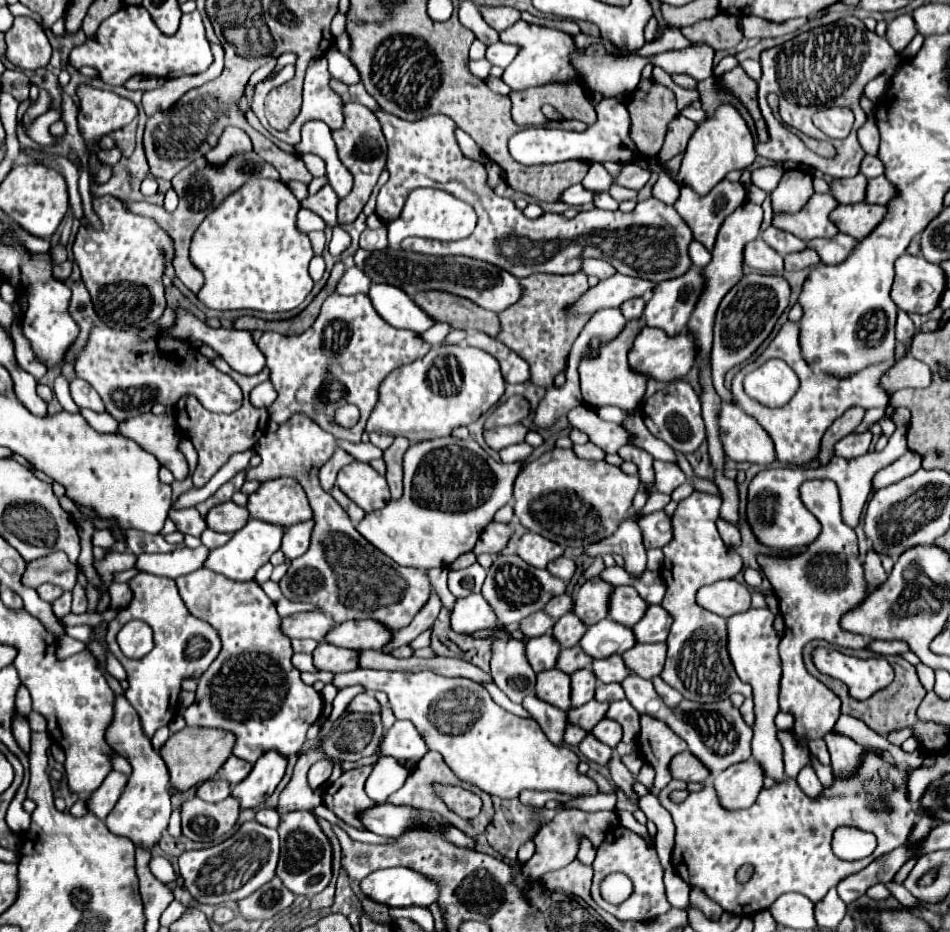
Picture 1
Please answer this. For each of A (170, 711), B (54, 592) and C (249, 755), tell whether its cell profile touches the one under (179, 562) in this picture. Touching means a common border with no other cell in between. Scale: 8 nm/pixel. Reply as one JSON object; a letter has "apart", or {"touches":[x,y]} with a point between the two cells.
{"A":{"touches":[157,574]},"B":"apart","C":{"touches":[188,573]}}

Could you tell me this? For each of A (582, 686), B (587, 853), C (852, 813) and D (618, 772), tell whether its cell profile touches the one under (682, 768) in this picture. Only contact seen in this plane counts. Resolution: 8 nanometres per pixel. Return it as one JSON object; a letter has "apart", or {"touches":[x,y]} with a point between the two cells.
{"A":"apart","B":"apart","C":{"touches":[680,779]},"D":"apart"}

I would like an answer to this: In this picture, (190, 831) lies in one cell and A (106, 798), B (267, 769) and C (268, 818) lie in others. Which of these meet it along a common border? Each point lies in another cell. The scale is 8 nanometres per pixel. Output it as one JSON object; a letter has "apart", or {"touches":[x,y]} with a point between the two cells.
{"A":"apart","B":{"touches":[238,800]},"C":"apart"}

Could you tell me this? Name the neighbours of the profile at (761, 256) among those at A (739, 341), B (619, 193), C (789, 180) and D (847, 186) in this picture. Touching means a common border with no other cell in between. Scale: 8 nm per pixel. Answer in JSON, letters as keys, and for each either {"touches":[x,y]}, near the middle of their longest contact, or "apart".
{"A":{"touches":[768,272]},"B":"apart","C":"apart","D":"apart"}

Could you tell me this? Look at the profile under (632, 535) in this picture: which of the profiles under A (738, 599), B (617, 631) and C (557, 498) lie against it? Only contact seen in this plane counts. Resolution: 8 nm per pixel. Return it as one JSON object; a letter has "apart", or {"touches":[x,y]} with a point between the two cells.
{"A":"apart","B":"apart","C":{"touches":[616,529]}}

